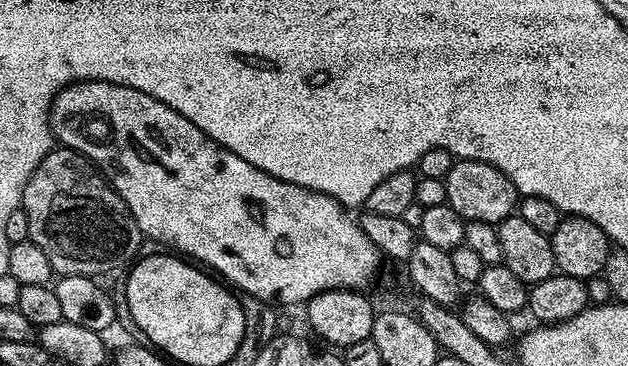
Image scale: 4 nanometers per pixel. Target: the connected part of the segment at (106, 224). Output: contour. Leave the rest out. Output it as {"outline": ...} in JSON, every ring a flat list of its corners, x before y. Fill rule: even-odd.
{"outline":[[52,147,47,152,23,189,21,208,29,219,30,241,37,243,37,247,45,251,56,274,95,277,117,268,118,265,126,266,139,252,141,234,126,203,115,194,98,168,75,149]]}

